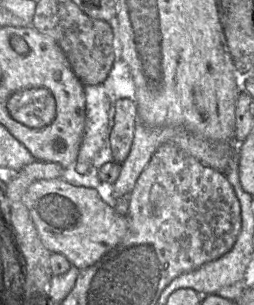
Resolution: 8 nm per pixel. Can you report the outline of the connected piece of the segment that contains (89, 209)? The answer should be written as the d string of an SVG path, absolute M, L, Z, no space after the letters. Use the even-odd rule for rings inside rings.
M63 178L40 180L27 189L23 203L28 208L43 245L64 255L71 266L84 270L99 261L125 237L126 216L116 212L94 188L74 186Z

